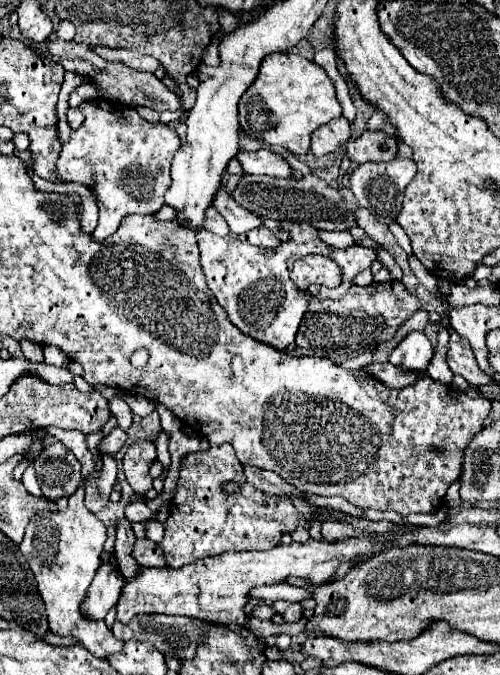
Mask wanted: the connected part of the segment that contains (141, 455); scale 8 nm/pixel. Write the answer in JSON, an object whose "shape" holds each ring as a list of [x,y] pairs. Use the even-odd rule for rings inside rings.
{"shape":[[[137,442],[131,444],[123,458],[125,478],[135,490],[135,494],[143,496],[149,488],[153,488],[153,478],[149,476],[149,466],[155,462],[155,444],[153,442]]]}

